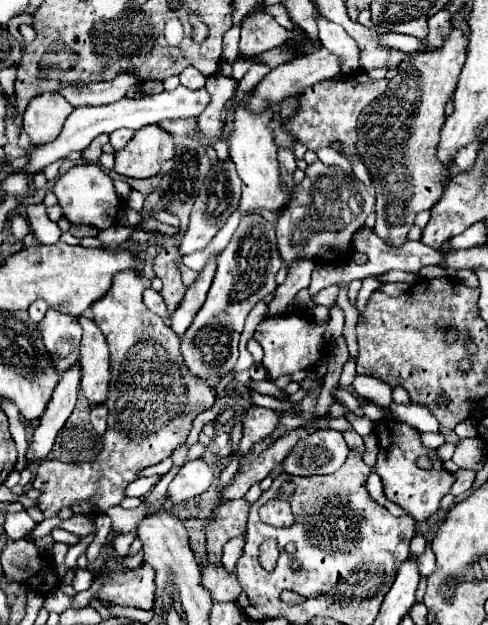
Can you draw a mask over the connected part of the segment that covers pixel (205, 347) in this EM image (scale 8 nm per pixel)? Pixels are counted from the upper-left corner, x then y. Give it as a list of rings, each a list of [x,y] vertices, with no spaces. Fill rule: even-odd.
[[[243,216],[229,246],[217,256],[215,280],[203,308],[197,312],[191,326],[181,336],[183,360],[187,362],[187,368],[191,374],[207,378],[211,388],[217,388],[221,378],[233,370],[239,356],[237,344],[243,322],[249,310],[275,290],[275,274],[279,268],[281,256],[275,242],[275,226],[261,216]]]

